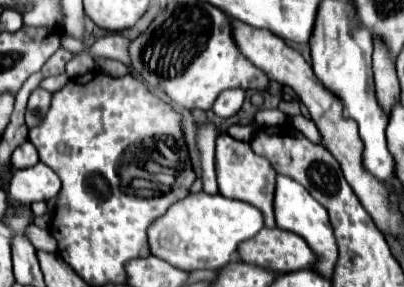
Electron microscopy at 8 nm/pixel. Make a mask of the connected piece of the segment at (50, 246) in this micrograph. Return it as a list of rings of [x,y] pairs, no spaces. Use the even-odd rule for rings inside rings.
[[[34,223],[26,229],[26,235],[37,250],[45,250],[45,252],[57,252],[57,242],[53,240],[53,236],[47,230],[41,230]]]

